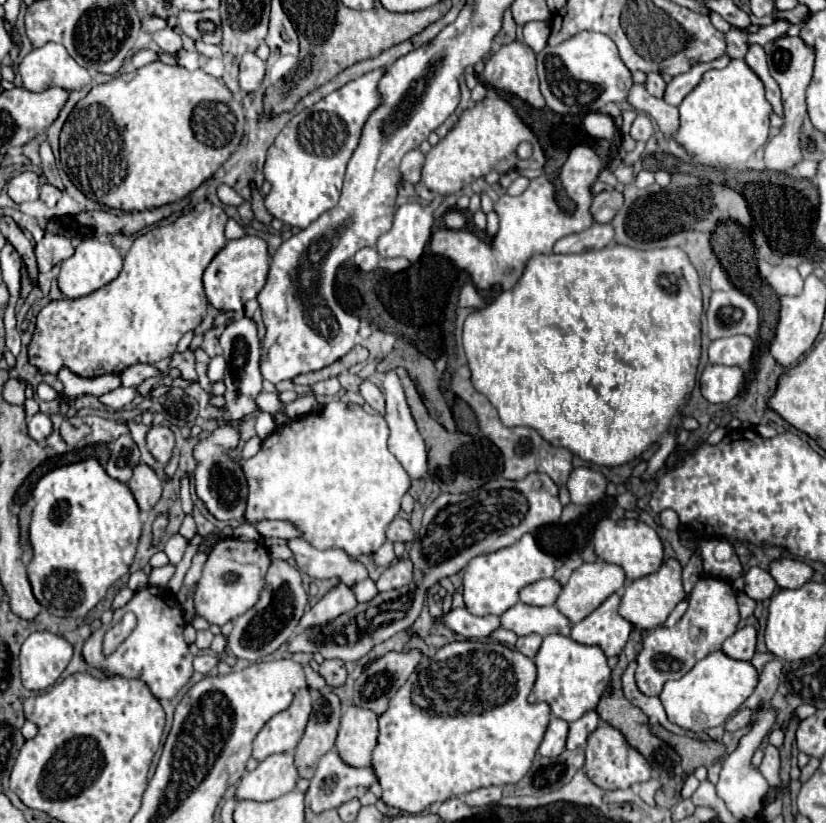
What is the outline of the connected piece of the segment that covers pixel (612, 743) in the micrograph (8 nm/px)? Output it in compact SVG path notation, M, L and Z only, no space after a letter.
M601 723L601 727L597 727L597 731L587 739L585 773L601 789L627 789L633 783L647 781L651 777L651 767L639 751L627 745L620 731L607 723Z

